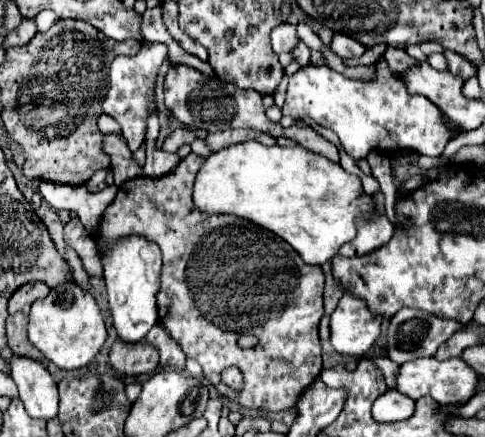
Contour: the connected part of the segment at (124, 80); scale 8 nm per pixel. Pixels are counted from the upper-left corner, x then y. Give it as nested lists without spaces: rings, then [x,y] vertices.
[[[144,41],[136,57],[116,57],[110,67],[110,89],[102,103],[104,113],[114,117],[122,127],[122,137],[128,143],[130,151],[136,151],[144,143],[146,131],[146,115],[148,115],[148,99],[154,99],[154,79],[158,67],[168,57],[168,47],[162,43],[148,43]]]

